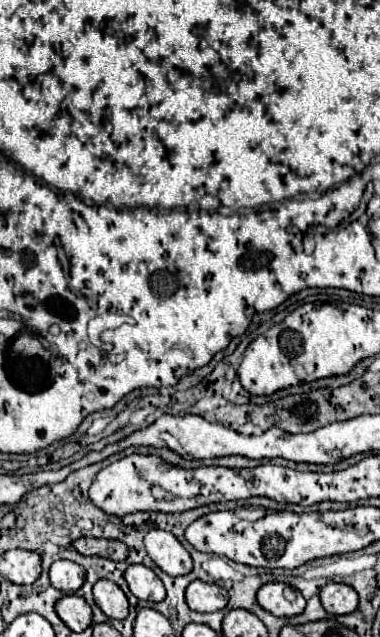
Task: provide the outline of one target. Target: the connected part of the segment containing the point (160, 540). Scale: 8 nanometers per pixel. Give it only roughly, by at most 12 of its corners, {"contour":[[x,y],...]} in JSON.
{"contour":[[150,530],[148,556],[168,576],[192,572],[192,558],[172,532]]}

